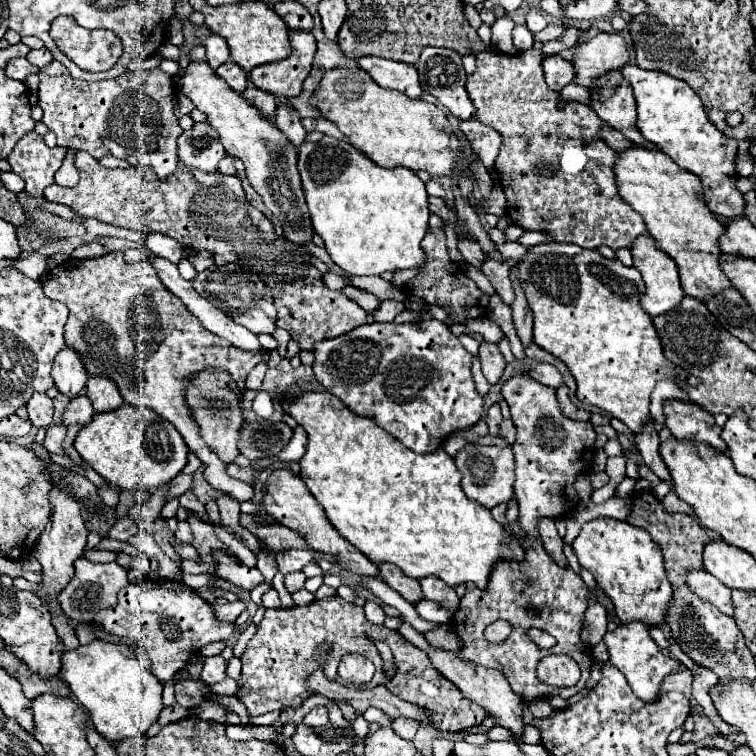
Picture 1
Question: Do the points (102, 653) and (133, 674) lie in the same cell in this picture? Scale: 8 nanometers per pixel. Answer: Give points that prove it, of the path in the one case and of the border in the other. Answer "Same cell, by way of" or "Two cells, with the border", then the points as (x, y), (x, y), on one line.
Same cell, by way of (118, 659)

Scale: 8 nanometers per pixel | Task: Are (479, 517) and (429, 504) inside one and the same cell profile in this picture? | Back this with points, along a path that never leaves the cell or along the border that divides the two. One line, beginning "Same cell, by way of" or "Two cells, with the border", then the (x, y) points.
Same cell, by way of (481, 523), (459, 512)

